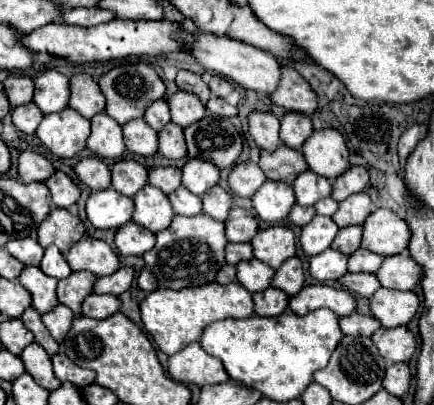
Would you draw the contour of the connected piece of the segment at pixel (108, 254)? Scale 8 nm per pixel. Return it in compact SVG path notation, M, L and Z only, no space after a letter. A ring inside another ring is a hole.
M83 238L79 244L73 244L65 256L73 270L89 270L95 276L107 276L121 268L119 256L103 240Z

